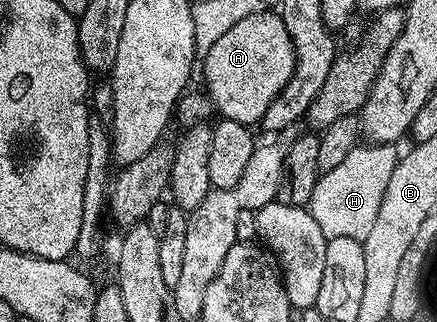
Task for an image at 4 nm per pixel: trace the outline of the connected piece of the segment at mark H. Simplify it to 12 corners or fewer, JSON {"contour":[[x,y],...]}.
{"contour":[[359,143],[319,175],[327,240],[368,238],[400,152]]}

